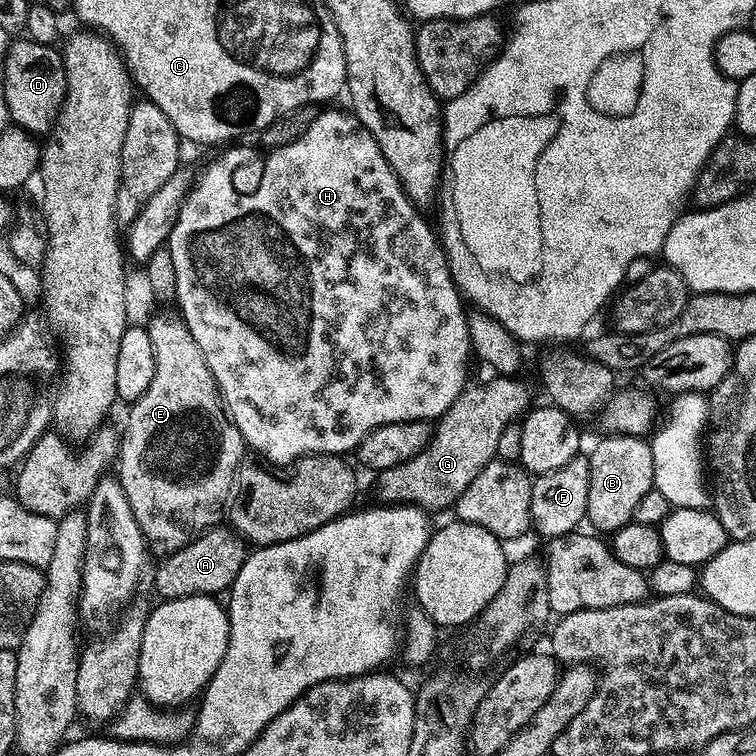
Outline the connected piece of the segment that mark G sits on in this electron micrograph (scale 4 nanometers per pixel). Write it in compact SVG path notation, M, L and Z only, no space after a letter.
M499 374L491 378L493 380L485 384L473 383L465 387L454 406L435 421L432 437L422 451L398 466L378 473L376 496L381 505L451 509L462 490L466 490L480 471L497 459L498 434L502 434L508 423L523 417L529 404L528 392L519 384L519 379Z

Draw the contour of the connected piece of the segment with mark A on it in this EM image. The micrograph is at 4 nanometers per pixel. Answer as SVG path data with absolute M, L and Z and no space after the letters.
M228 526L210 528L186 546L167 553L161 559L164 561L156 568L156 588L165 601L177 600L180 596L216 596L227 593L238 570L244 565L245 555L246 544L239 532Z

